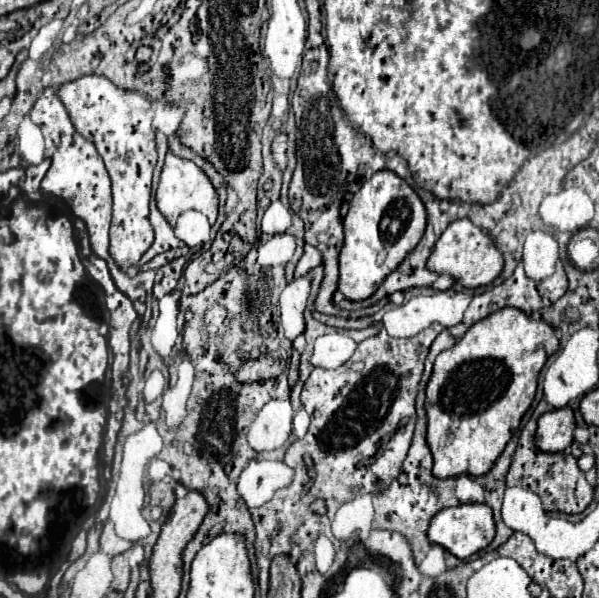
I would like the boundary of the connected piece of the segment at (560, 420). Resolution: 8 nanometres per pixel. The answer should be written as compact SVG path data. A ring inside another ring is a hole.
M570 406L542 414L536 430L536 446L542 452L562 452L574 440L574 412Z

